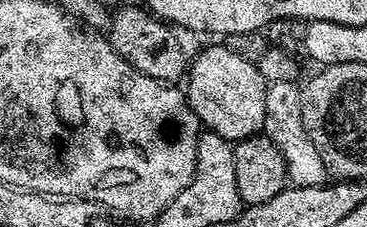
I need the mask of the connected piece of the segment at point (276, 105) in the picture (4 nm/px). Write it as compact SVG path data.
M269 82L266 88L266 116L264 117L264 137L276 145L282 152L282 160L286 164L287 181L293 186L314 188L325 185L330 175L326 164L322 164L322 156L318 156L318 148L314 148L314 140L306 132L306 124L302 124L302 100L300 86L296 82Z

